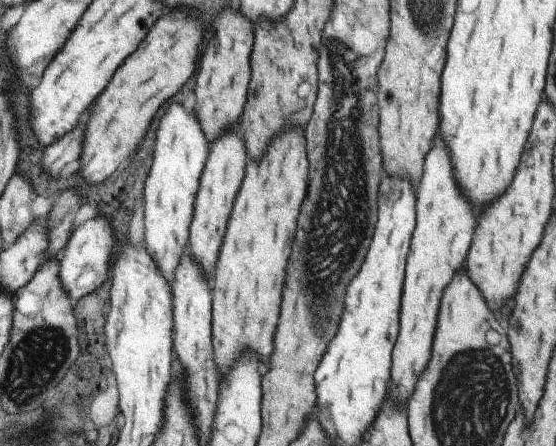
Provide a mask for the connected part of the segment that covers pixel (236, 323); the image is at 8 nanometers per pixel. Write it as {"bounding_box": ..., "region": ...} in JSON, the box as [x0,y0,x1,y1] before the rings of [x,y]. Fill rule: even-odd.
{"bounding_box":[211,123,308,378],"region":[[[296,123],[285,128],[284,134],[268,144],[258,164],[246,166],[211,276],[211,338],[218,378],[244,350],[252,350],[264,366],[272,352],[284,266],[296,230],[296,216],[306,194],[308,170],[304,126]]]}

